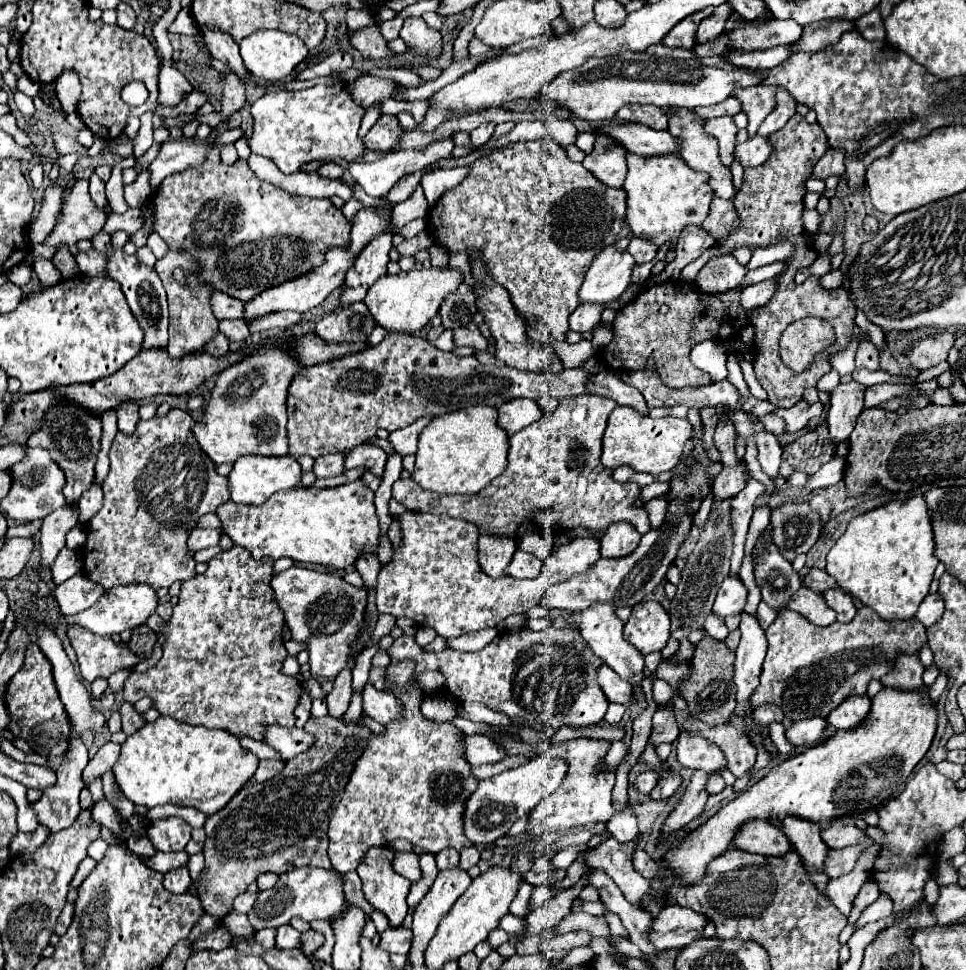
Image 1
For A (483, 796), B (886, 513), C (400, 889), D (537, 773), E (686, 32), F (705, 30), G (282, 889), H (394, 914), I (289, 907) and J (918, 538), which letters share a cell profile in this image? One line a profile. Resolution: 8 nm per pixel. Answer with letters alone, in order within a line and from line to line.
A D
B J
C H
E
F
G I

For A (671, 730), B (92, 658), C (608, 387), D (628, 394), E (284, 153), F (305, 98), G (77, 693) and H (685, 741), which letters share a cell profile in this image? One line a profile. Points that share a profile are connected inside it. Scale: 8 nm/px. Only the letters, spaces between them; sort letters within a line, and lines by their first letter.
A
B
C D
E F
G
H

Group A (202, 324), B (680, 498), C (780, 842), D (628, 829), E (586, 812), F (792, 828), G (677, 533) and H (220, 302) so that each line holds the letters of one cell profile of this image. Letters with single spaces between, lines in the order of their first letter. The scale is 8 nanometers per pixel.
A
B G
C
D
E
F
H

